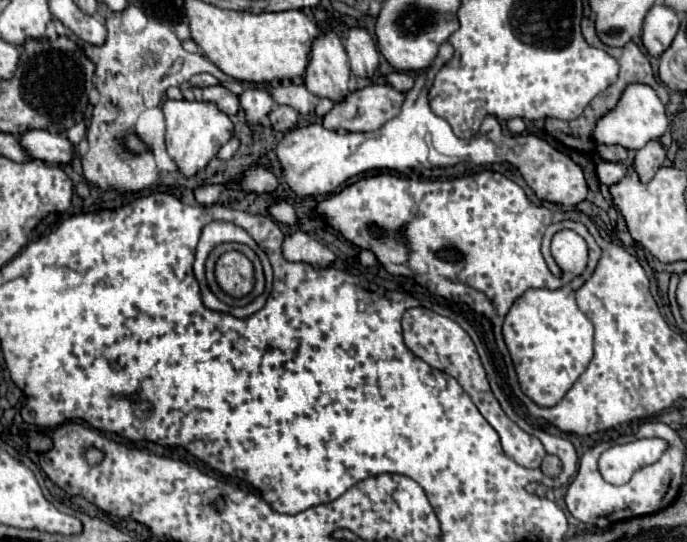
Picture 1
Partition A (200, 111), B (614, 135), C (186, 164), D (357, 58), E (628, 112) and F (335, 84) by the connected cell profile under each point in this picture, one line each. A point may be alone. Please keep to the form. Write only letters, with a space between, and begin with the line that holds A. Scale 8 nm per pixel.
A C
B E
D
F

